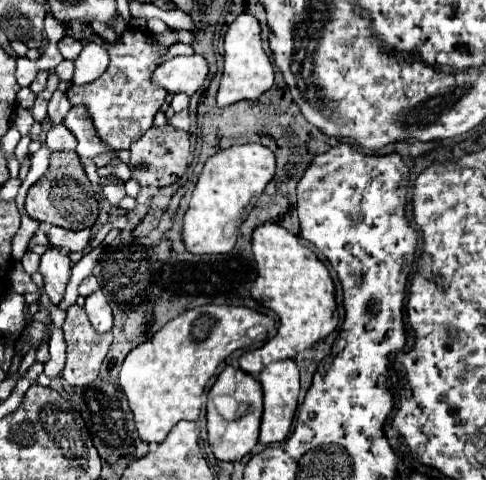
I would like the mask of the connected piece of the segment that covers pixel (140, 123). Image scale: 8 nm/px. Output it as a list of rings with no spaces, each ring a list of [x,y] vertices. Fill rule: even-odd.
[[[125,30],[117,38],[117,42],[107,44],[107,52],[111,56],[111,62],[103,76],[85,86],[71,86],[67,94],[71,106],[87,108],[97,136],[107,146],[119,150],[129,148],[131,142],[139,140],[153,126],[153,118],[165,102],[167,92],[151,84],[151,74],[167,48],[155,46],[143,30]]]

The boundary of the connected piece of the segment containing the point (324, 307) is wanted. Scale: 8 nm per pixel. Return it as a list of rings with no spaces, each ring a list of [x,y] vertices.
[[[261,224],[253,230],[251,250],[257,262],[257,278],[251,286],[251,296],[279,316],[279,332],[263,348],[245,352],[239,358],[239,368],[257,376],[263,366],[295,358],[301,350],[331,334],[339,322],[339,312],[329,270],[309,248],[299,244],[295,234],[279,224]]]

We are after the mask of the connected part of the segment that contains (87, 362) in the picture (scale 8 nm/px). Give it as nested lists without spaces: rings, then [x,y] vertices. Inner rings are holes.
[[[71,306],[65,318],[67,362],[63,378],[71,386],[91,384],[101,368],[103,358],[113,342],[111,332],[97,332],[81,306]]]

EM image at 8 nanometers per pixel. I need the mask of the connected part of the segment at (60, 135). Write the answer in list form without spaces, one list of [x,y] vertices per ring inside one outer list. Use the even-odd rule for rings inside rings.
[[[57,124],[47,132],[45,144],[49,150],[75,150],[75,138],[71,138],[71,132],[63,124]]]

